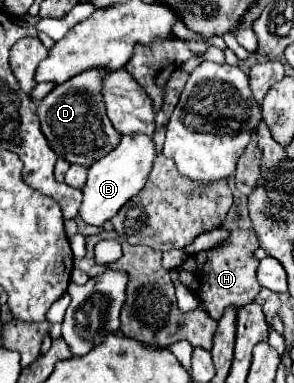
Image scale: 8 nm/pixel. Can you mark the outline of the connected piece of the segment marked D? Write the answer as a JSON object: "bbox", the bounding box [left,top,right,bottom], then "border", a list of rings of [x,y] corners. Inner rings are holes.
{"bbox":[37,69,121,167],"border":[[[93,69],[83,71],[81,75],[71,77],[69,81],[55,85],[37,105],[41,131],[47,135],[47,141],[51,149],[63,157],[67,163],[89,167],[91,163],[105,157],[109,151],[113,151],[121,139],[121,135],[109,125],[109,117],[103,103],[103,77],[109,73],[109,69]]]}

